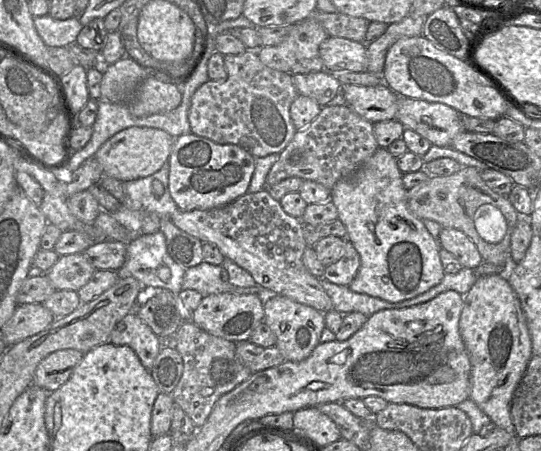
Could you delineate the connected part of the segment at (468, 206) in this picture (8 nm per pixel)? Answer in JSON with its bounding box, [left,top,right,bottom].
[407,167,522,269]

